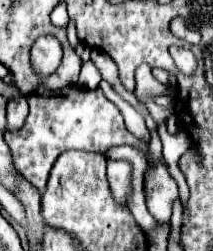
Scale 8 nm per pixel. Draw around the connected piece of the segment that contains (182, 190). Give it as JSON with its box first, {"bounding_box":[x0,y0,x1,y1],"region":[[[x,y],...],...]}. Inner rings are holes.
{"bounding_box":[157,123,191,208],"region":[[[161,123],[157,129],[159,129],[161,141],[163,141],[163,159],[165,159],[165,163],[167,163],[169,173],[173,175],[173,179],[175,179],[177,185],[179,185],[179,199],[185,208],[190,195],[189,187],[187,181],[185,181],[185,177],[183,177],[183,173],[181,173],[181,169],[179,169],[179,165],[177,165],[177,161],[179,161],[179,157],[189,149],[191,139],[189,139],[189,135],[187,135],[185,131],[179,131],[179,133],[171,135],[171,133],[167,131],[167,127],[165,127],[165,123]]]}

